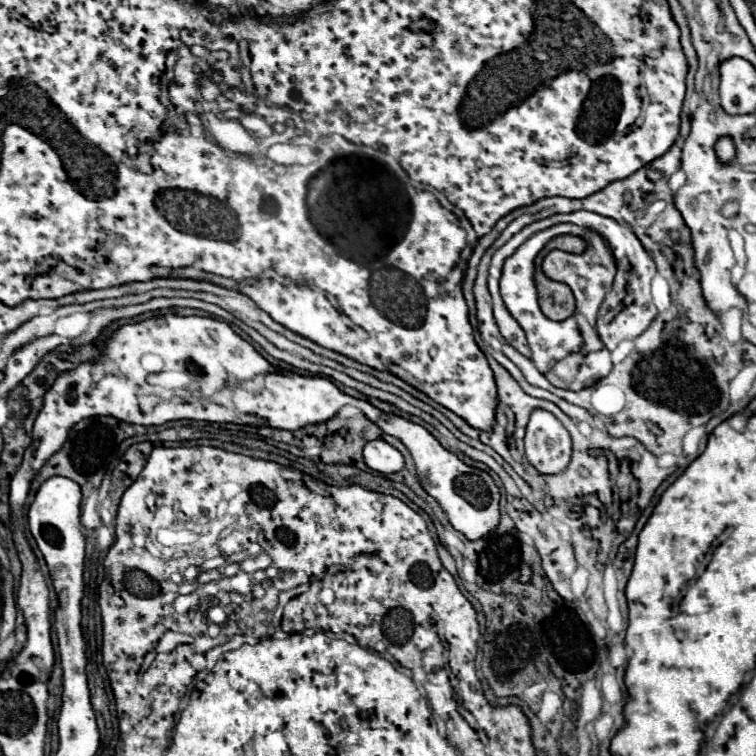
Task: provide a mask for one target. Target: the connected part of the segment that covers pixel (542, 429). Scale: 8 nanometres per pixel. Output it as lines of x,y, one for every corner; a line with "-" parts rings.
536,409
526,427
526,457
538,473
554,475
568,467
572,443
566,427
548,411

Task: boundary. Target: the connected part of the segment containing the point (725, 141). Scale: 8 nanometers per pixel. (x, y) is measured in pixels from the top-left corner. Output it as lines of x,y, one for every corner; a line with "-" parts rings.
730,137
718,139
718,143
714,145
714,151
716,151
720,163
730,163
736,155
736,147
734,147
734,141

